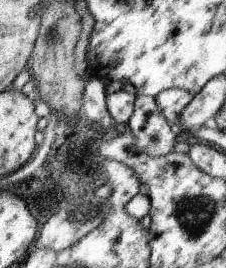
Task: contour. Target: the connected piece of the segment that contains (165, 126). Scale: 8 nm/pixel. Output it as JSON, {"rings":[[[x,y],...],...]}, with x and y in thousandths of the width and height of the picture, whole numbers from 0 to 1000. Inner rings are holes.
{"rings":[[[606,358],[588,429],[562,463],[597,515],[593,560],[606,571],[690,590],[770,563],[792,500],[704,414],[686,366]]]}

